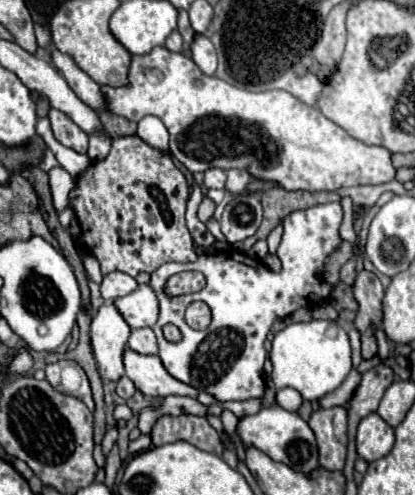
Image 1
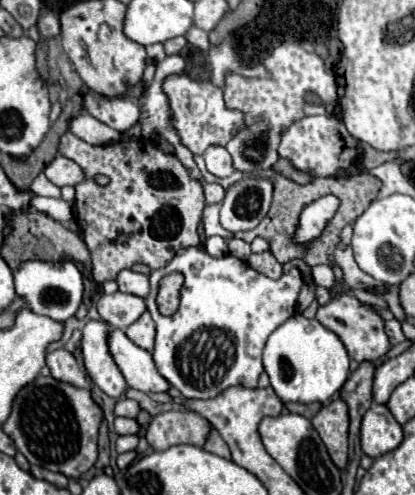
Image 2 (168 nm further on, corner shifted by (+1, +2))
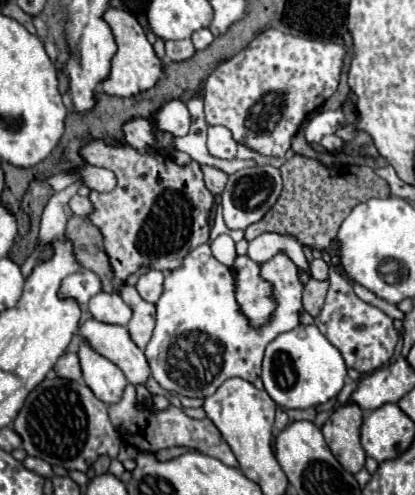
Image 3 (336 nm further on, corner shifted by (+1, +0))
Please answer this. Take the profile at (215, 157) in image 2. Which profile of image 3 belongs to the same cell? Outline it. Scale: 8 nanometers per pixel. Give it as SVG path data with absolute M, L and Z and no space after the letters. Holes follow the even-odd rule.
M208 126L208 150L218 158L234 158L236 142L226 126Z

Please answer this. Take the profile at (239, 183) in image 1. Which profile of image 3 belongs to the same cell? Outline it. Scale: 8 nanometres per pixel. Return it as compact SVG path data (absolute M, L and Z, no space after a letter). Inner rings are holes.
M268 28L208 76L204 86L206 122L230 128L236 142L252 150L284 158L302 120L336 92L348 52L346 44L306 40Z

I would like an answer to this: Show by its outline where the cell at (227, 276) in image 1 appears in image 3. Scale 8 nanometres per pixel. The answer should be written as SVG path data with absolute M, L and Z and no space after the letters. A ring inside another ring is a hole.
M208 244L194 248L178 270L166 274L164 294L156 302L156 328L144 350L152 376L164 390L180 396L208 398L228 378L240 376L254 382L260 376L266 344L278 334L294 330L300 324L302 312L302 284L297 267L281 264L283 268L278 270L278 261L292 260L286 254L277 254L261 266L262 278L274 284L278 308L272 322L260 330L252 330L244 322L244 314L240 314L232 294L232 272L214 258Z

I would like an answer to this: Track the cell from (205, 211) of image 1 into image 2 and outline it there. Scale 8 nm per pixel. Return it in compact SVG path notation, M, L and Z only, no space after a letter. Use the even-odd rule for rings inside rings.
M204 184L204 196L206 196L206 204L218 204L224 200L224 190L220 184Z

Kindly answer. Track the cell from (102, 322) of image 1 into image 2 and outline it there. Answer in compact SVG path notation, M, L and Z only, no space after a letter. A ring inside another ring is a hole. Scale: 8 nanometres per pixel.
M90 320L82 330L82 358L96 388L112 398L120 398L128 386L108 350L108 334L110 326L104 320Z

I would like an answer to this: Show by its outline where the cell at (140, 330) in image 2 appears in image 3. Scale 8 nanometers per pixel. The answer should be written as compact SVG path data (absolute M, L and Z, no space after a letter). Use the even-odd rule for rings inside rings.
M128 284L122 286L120 296L132 308L132 320L128 322L128 332L130 332L132 340L134 340L134 344L140 350L144 350L146 344L150 342L150 338L152 338L152 332L154 332L156 306L146 302L146 300L142 300L140 294L136 292L136 288L128 286Z

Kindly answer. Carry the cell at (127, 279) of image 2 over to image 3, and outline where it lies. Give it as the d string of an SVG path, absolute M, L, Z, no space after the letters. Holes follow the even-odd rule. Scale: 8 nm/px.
M148 270L140 276L136 290L146 302L158 302L164 290L164 274L160 270Z

